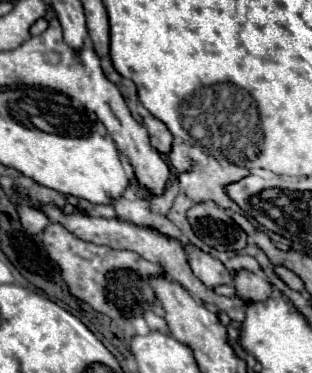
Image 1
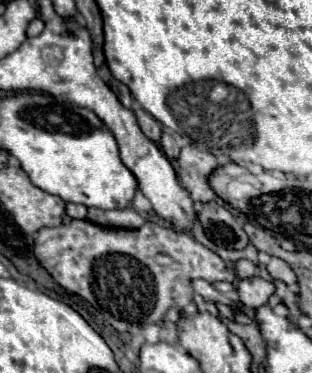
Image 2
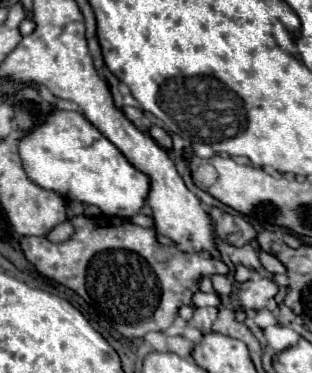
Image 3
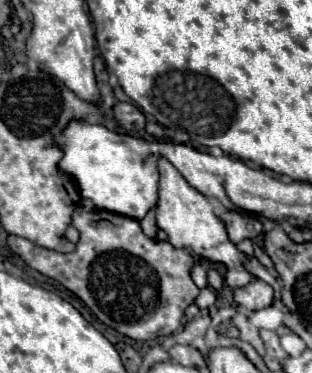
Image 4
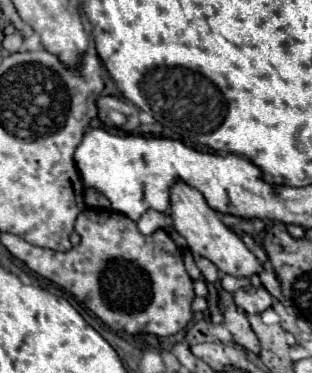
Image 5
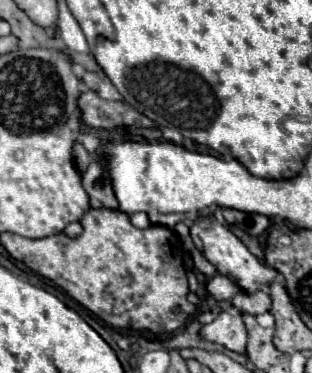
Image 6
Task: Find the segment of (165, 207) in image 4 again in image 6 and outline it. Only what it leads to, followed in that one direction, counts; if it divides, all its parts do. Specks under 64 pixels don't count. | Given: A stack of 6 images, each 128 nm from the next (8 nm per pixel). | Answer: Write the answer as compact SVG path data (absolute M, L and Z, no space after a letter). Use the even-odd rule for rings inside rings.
M200 216L192 226L190 226L190 236L196 244L196 248L216 266L216 270L222 276L228 276L232 282L236 282L244 292L258 292L260 286L270 284L276 276L274 268L264 266L242 242L240 238L228 230L224 224L220 224L214 216Z

